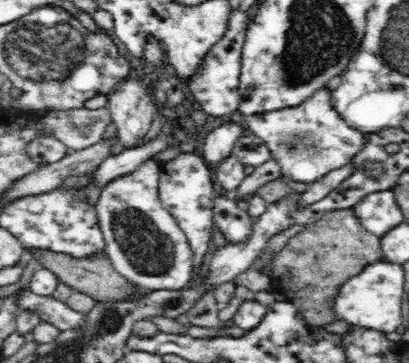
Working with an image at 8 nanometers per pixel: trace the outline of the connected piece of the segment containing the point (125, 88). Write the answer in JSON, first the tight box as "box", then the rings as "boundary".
{"box":[107,76,157,149],"boundary":[[[128,76],[107,96],[107,108],[116,126],[115,138],[127,149],[138,146],[147,135],[157,112],[151,95],[139,78]]]}

